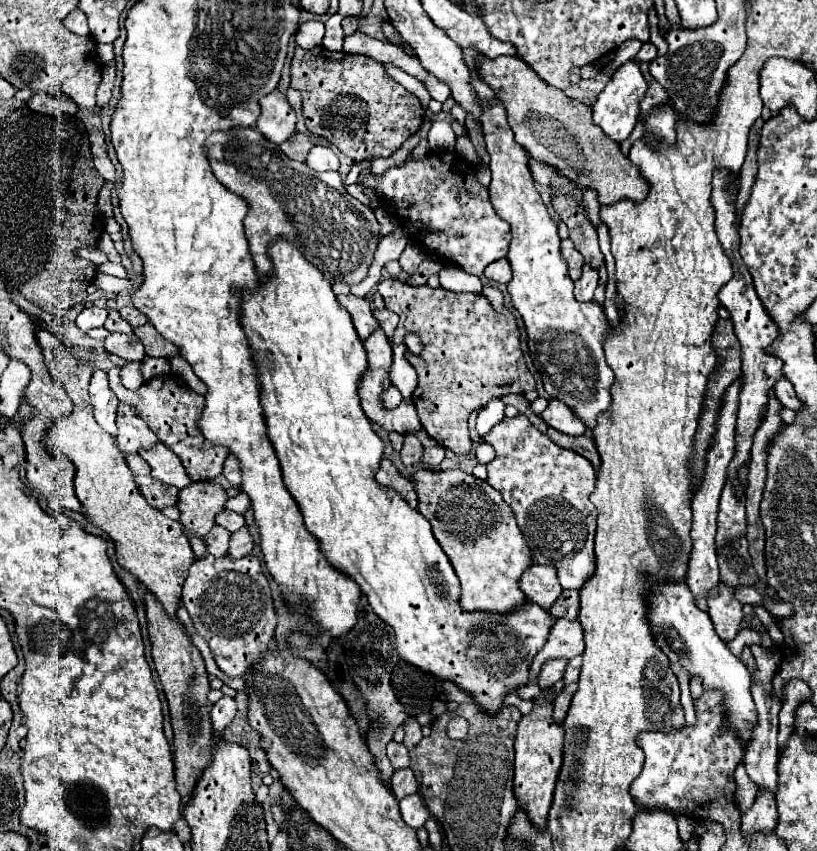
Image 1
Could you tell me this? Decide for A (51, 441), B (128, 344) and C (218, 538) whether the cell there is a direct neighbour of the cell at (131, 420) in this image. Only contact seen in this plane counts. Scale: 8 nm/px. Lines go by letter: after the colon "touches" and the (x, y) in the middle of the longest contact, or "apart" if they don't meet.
A: touches (118, 448)
B: apart
C: apart

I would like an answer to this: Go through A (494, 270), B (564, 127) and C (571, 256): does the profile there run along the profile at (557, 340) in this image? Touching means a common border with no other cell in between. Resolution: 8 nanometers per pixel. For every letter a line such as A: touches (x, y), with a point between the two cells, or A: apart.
A: touches (510, 269)
B: touches (510, 126)
C: touches (565, 262)

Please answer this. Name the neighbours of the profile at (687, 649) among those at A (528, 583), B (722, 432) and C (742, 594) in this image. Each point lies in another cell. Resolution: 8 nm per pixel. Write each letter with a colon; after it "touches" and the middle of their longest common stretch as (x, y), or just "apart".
A: apart
B: touches (694, 598)
C: apart

